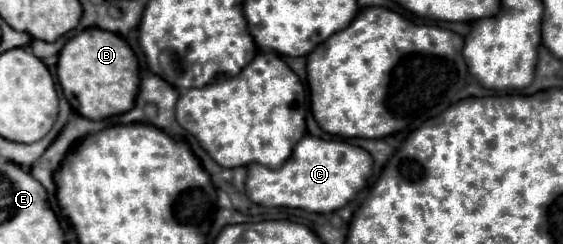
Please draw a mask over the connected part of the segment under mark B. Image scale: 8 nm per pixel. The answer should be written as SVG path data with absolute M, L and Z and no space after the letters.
M86 29L72 37L60 51L56 75L62 85L64 97L82 117L100 121L112 115L126 113L134 107L138 93L138 61L126 41L110 31Z

